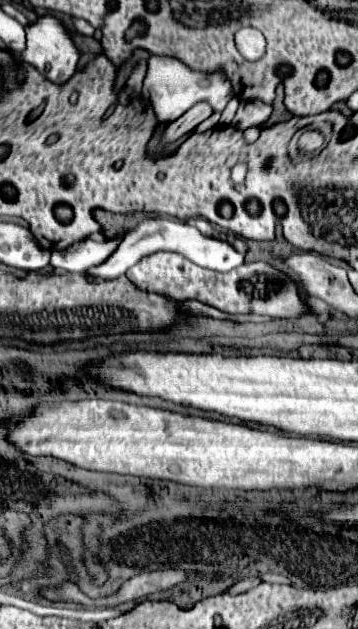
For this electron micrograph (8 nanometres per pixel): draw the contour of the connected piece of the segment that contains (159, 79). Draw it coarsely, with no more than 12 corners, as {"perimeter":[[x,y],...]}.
{"perimeter":[[151,55],[142,96],[160,124],[197,101],[222,112],[235,97],[221,73]]}

